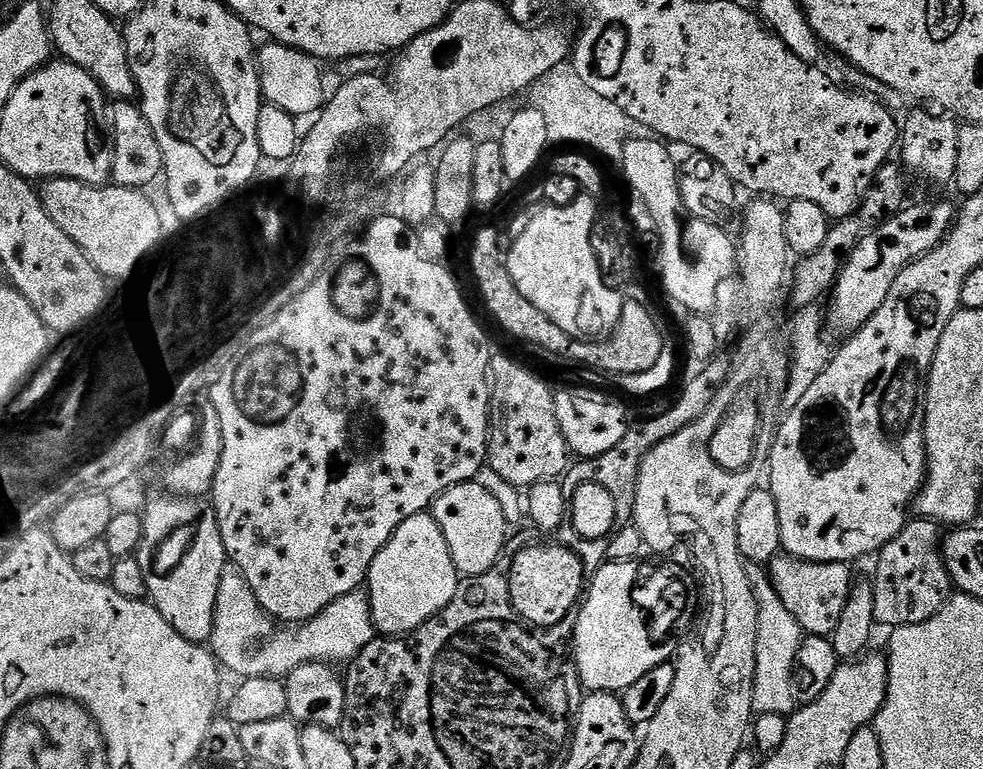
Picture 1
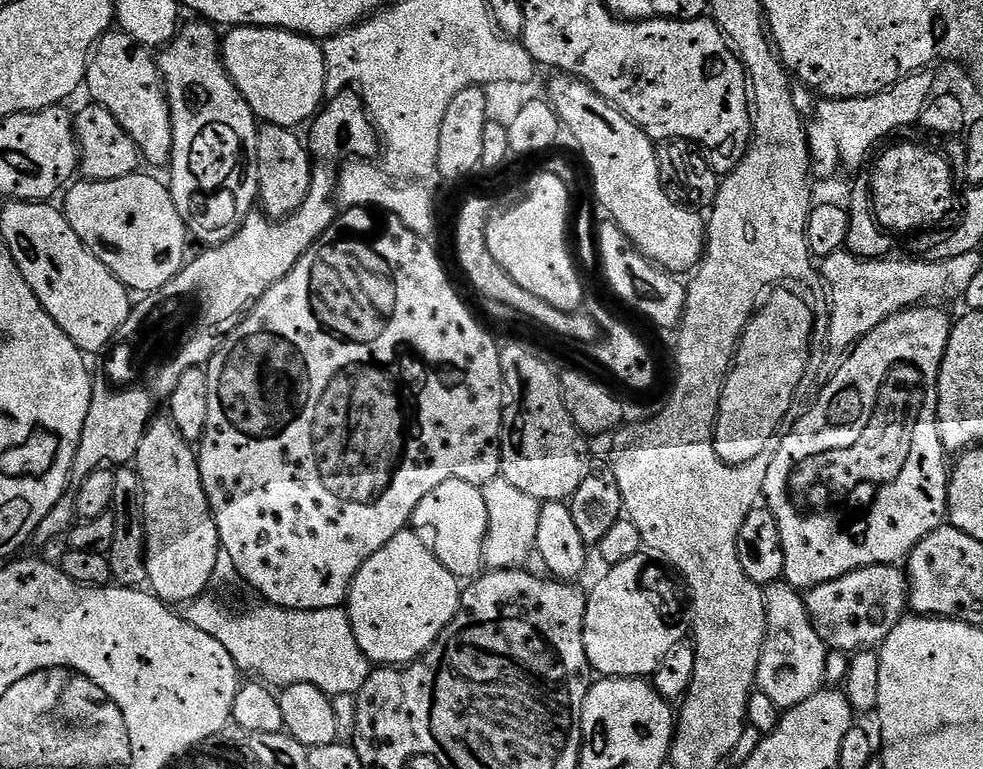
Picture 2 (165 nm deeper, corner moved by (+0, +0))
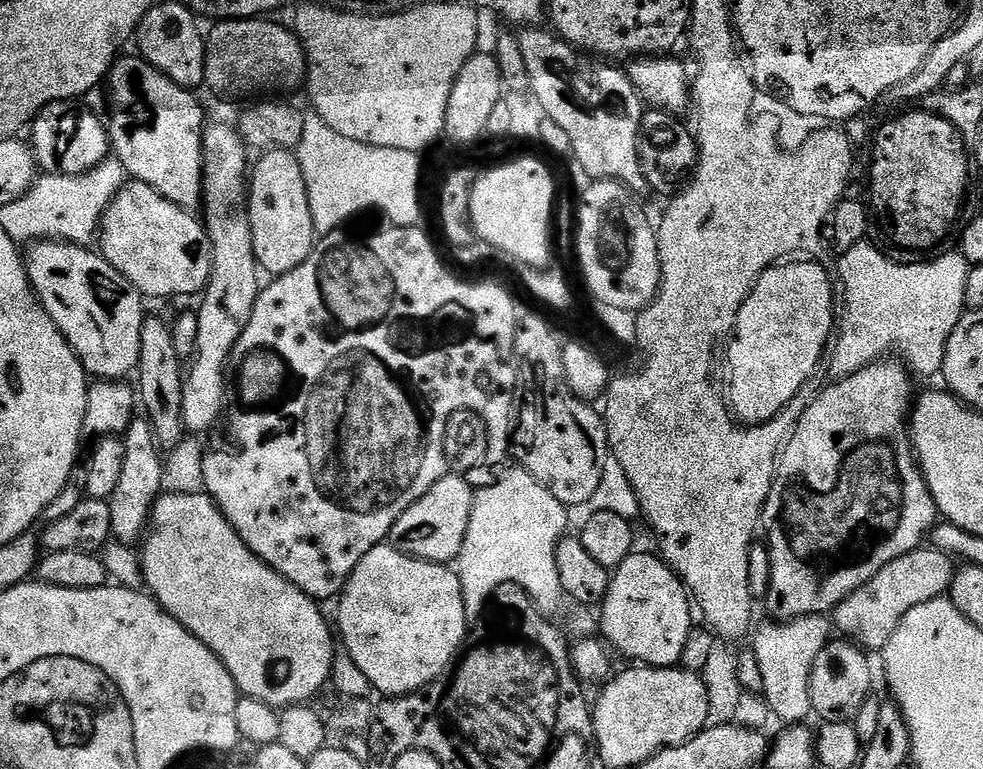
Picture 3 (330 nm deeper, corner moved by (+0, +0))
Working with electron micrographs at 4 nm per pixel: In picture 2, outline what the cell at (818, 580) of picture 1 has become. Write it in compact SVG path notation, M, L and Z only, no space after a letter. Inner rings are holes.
M875 564L809 588L803 599L813 628L828 649L847 654L876 650L906 615L908 578L897 565Z

